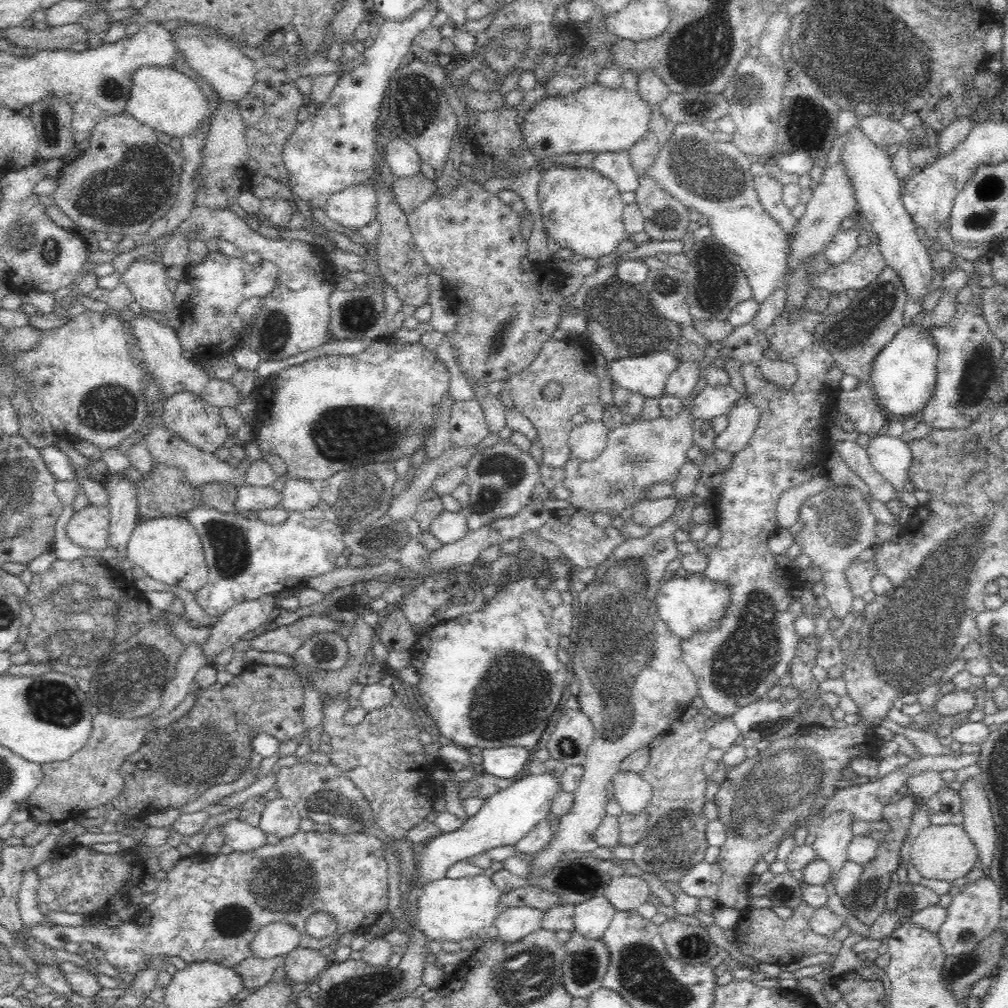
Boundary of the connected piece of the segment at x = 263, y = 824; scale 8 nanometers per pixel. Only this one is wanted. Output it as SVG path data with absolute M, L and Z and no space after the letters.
M276 798L264 808L259 828L266 834L272 834L278 839L286 839L300 833L302 817L292 800Z

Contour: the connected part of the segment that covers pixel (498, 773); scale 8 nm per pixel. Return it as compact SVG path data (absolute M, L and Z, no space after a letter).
M503 747L479 751L483 757L482 770L495 778L517 780L527 772L533 758L528 750L519 747Z

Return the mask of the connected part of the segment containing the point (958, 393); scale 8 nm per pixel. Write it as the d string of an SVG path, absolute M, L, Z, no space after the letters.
M973 301L960 302L948 324L928 328L938 350L936 392L922 410L922 422L937 431L968 428L988 408L1005 404L1001 379L1005 343L994 335L983 316L984 307Z

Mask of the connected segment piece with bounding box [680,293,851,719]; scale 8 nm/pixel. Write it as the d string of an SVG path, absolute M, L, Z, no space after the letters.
M834 293L830 296L828 306L821 313L802 309L793 315L786 315L786 311L783 310L774 318L770 326L767 326L763 336L764 357L770 361L780 360L791 363L797 370L798 380L793 387L794 390L787 397L775 398L773 387L762 376L757 365L741 365L742 378L747 391L746 398L754 403L759 417L748 444L733 456L728 468L721 471L720 494L710 499L715 507L720 540L708 555L708 568L702 572L702 575L708 579L716 583L726 583L730 587L730 602L724 608L724 616L712 630L696 632L692 638L680 640L683 661L698 684L697 696L704 701L705 708L714 713L715 719L731 718L741 709L750 707L765 698L788 672L796 654L800 636L794 629L794 622L798 615L790 609L793 598L790 590L794 590L799 581L788 568L778 566L776 555L768 547L768 540L781 528L776 521L776 508L780 496L792 488L802 486L806 480L816 476L806 470L810 470L818 462L818 458L826 452L828 446L824 435L820 432L826 428L828 422L825 419L832 412L826 410L828 400L826 396L820 396L820 392L828 386L826 376L836 362L829 353L821 349L818 354L804 354L804 340L808 338L810 340L808 344L814 344L813 334L819 319L823 320L827 316L842 312L848 308L850 301L845 293Z

